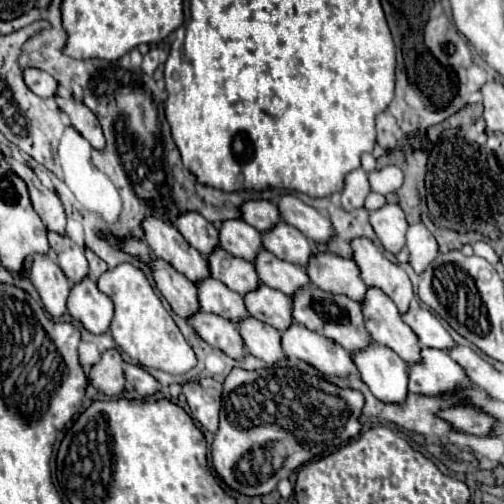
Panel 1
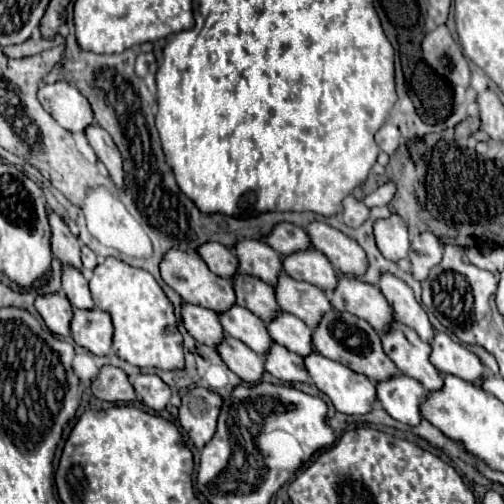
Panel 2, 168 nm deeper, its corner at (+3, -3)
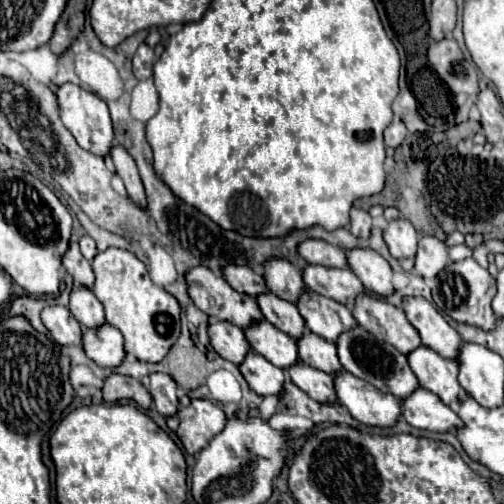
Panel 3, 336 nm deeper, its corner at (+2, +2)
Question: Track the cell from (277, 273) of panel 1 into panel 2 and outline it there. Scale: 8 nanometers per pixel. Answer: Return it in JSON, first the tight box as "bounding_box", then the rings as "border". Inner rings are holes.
{"bounding_box":[275,275,333,329],"border":[[[281,275],[275,287],[279,309],[295,315],[305,325],[315,329],[325,313],[333,309],[323,289],[309,285],[305,281],[293,281],[289,275]]]}

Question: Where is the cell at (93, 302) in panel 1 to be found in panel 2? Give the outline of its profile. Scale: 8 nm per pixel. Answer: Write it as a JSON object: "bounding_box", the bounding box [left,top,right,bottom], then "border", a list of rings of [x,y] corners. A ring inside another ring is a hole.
{"bounding_box":[71,309,113,355],"border":[[[75,309],[71,321],[71,335],[75,343],[93,355],[107,355],[113,343],[113,325],[111,317],[101,309]]]}

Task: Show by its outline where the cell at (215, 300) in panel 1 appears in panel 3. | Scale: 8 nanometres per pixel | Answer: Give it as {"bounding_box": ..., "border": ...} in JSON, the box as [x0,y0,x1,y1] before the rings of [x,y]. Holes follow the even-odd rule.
{"bounding_box":[244,320,298,368],"border":[[[266,320],[250,322],[244,332],[250,348],[270,360],[274,366],[288,368],[298,360],[296,340],[292,336],[286,336],[272,324],[266,324]]]}

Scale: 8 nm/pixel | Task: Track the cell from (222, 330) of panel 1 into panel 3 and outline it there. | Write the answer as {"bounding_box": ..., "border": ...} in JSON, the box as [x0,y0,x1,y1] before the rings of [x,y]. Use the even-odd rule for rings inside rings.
{"bounding_box":[238,350,284,396],"border":[[[250,350],[250,356],[238,366],[244,380],[248,386],[260,394],[260,396],[272,396],[280,394],[282,384],[284,384],[284,370],[270,364],[264,356],[258,356],[256,352]]]}

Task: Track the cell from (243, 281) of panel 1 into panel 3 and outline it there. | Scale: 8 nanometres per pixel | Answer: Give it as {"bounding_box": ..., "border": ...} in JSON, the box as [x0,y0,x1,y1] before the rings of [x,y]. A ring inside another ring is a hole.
{"bounding_box":[256,292,306,338],"border":[[[264,292],[256,296],[258,308],[262,310],[264,318],[274,324],[278,330],[282,330],[284,334],[292,336],[292,338],[300,338],[306,332],[306,324],[302,320],[302,316],[298,314],[298,308],[288,302],[282,300],[278,296],[274,296],[272,292]]]}

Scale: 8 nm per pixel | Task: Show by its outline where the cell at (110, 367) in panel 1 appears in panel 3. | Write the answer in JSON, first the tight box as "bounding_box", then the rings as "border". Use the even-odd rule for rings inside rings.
{"bounding_box":[102,374,152,408],"border":[[[110,374],[104,380],[102,386],[102,396],[106,402],[116,402],[116,400],[132,400],[142,408],[150,408],[152,396],[150,392],[132,376],[122,376],[122,374]]]}

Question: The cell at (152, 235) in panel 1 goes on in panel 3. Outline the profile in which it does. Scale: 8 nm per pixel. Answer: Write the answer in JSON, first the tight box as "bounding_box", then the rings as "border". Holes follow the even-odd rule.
{"bounding_box":[184,266,262,328],"border":[[[194,266],[194,268],[188,268],[184,272],[184,280],[186,280],[186,286],[188,286],[188,296],[192,298],[192,302],[196,304],[196,308],[200,308],[202,312],[206,312],[210,318],[218,318],[218,320],[226,320],[234,326],[240,326],[240,328],[246,328],[252,320],[262,320],[262,312],[256,304],[256,298],[254,296],[246,296],[246,294],[240,294],[236,292],[222,276],[216,276],[210,268],[206,266]]]}

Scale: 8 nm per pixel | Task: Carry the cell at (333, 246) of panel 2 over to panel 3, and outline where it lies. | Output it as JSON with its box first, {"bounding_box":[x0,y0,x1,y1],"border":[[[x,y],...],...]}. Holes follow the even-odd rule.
{"bounding_box":[346,248,394,296],"border":[[[350,248],[346,250],[350,270],[362,280],[364,288],[376,296],[386,296],[394,290],[390,264],[372,248]]]}

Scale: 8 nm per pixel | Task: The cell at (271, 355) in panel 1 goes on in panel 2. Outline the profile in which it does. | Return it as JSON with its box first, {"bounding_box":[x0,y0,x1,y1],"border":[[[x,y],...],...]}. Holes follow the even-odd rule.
{"bounding_box":[265,343,309,383],"border":[[[273,343],[273,353],[269,353],[269,357],[265,357],[265,369],[285,381],[285,383],[305,383],[309,381],[309,373],[305,369],[305,363],[299,355],[289,353],[289,349]]]}

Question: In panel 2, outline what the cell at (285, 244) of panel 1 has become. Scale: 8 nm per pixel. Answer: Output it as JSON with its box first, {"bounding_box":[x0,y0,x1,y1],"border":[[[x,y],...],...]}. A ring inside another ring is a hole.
{"bounding_box":[283,249,339,293],"border":[[[305,249],[305,253],[293,253],[293,257],[283,257],[285,273],[297,281],[307,281],[331,293],[337,287],[339,273],[331,261],[317,249]]]}

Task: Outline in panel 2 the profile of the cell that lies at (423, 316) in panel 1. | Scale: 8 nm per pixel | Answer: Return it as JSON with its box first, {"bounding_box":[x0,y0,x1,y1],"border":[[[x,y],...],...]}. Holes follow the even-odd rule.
{"bounding_box":[431,333,487,385],"border":[[[437,333],[433,341],[433,353],[431,353],[433,365],[443,375],[455,375],[471,385],[481,385],[487,379],[487,369],[481,363],[481,359],[465,349],[463,345],[455,343],[449,335]]]}

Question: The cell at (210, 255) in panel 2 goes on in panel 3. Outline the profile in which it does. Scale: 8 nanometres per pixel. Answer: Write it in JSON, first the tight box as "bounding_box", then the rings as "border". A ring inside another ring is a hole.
{"bounding_box":[222,264,266,296],"border":[[[228,264],[222,270],[222,276],[236,292],[244,292],[250,296],[258,296],[258,294],[266,292],[264,278],[258,276],[252,268],[246,268],[242,264]]]}

